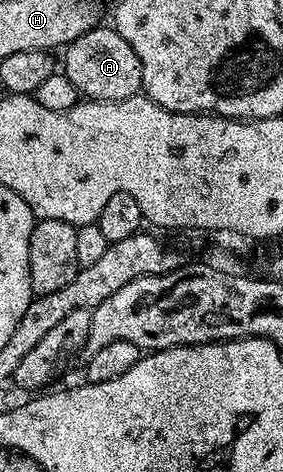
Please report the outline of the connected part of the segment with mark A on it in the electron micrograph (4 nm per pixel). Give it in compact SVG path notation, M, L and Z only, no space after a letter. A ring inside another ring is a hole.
M96 27L70 41L61 53L61 72L88 101L120 101L136 96L143 88L141 59L121 39L114 27Z

